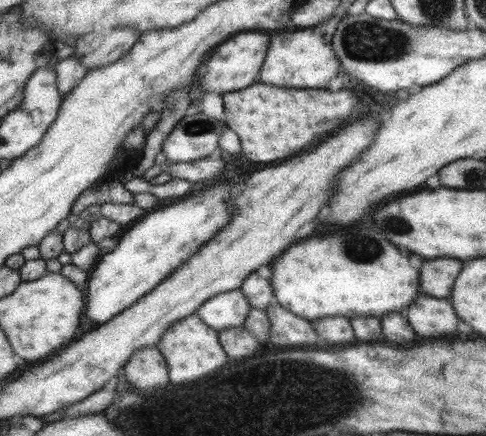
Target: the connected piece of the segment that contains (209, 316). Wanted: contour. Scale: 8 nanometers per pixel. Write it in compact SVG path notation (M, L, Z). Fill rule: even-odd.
M237 288L208 298L197 308L195 315L218 331L227 327L243 327L249 308L249 302Z

